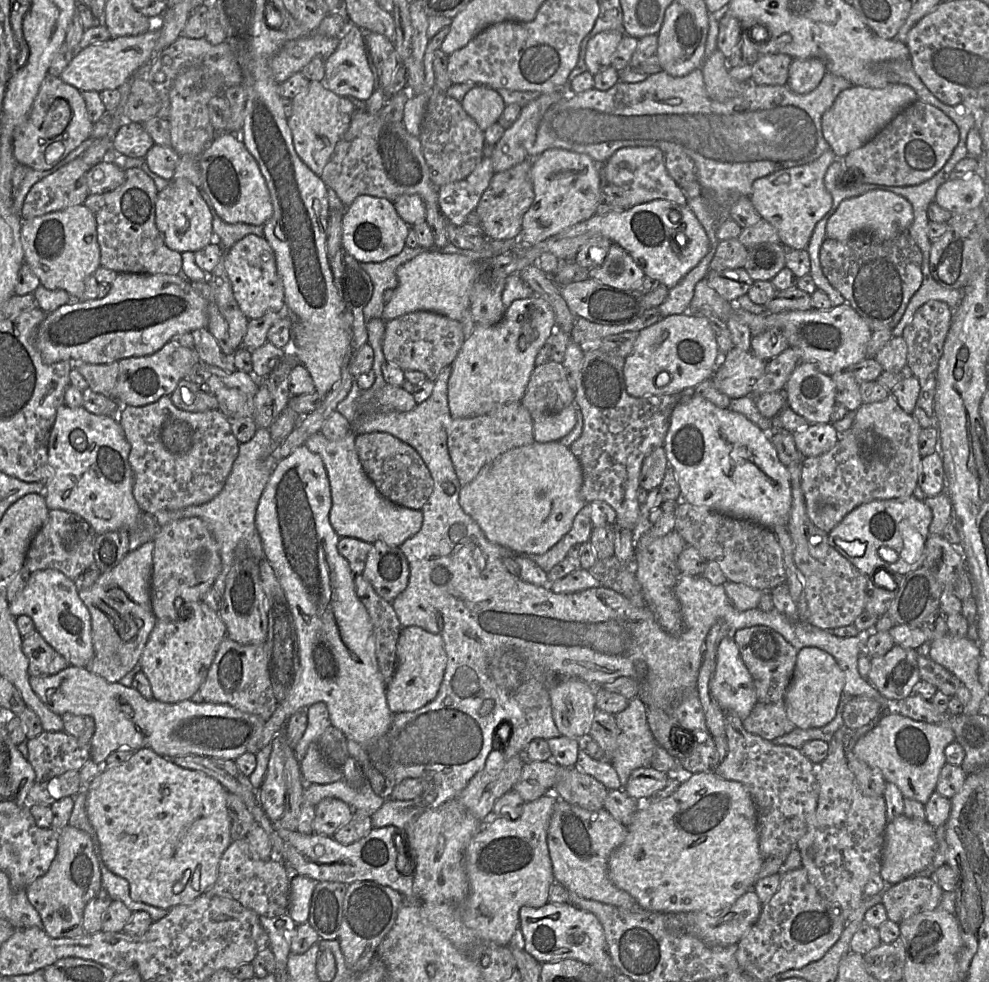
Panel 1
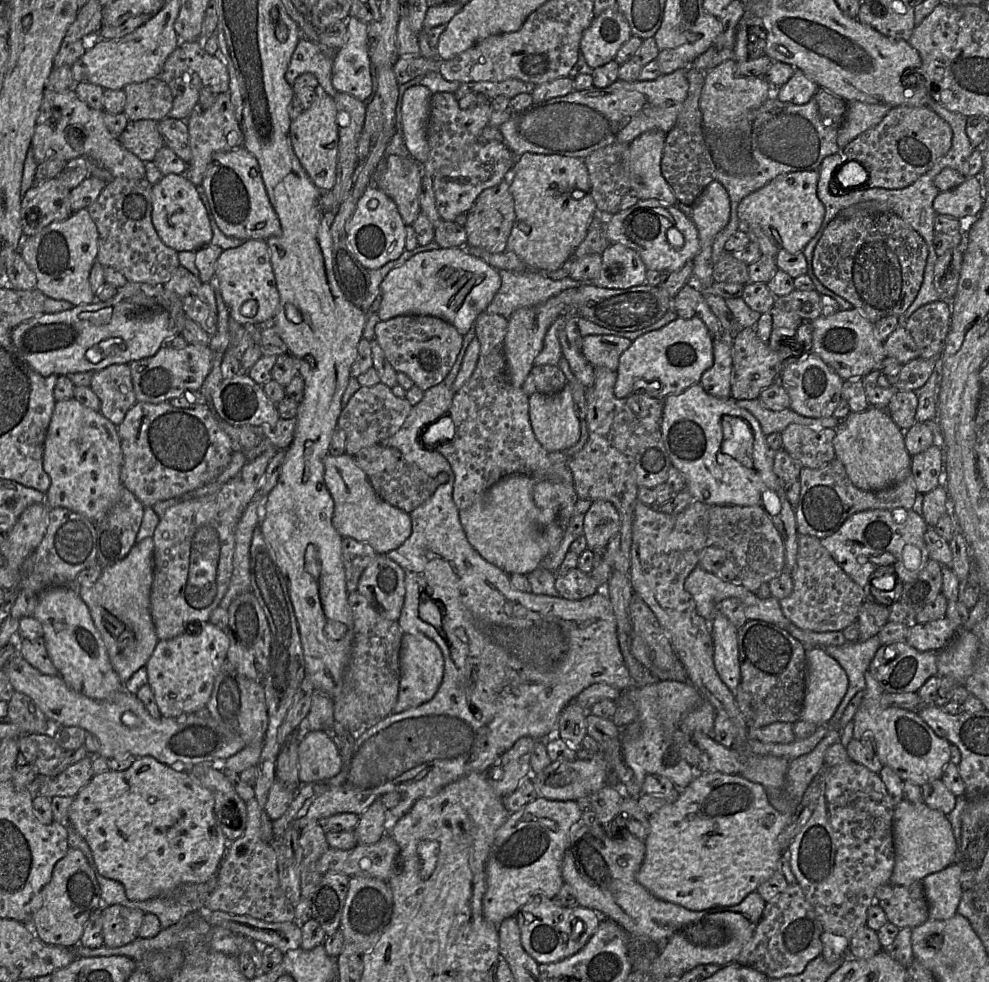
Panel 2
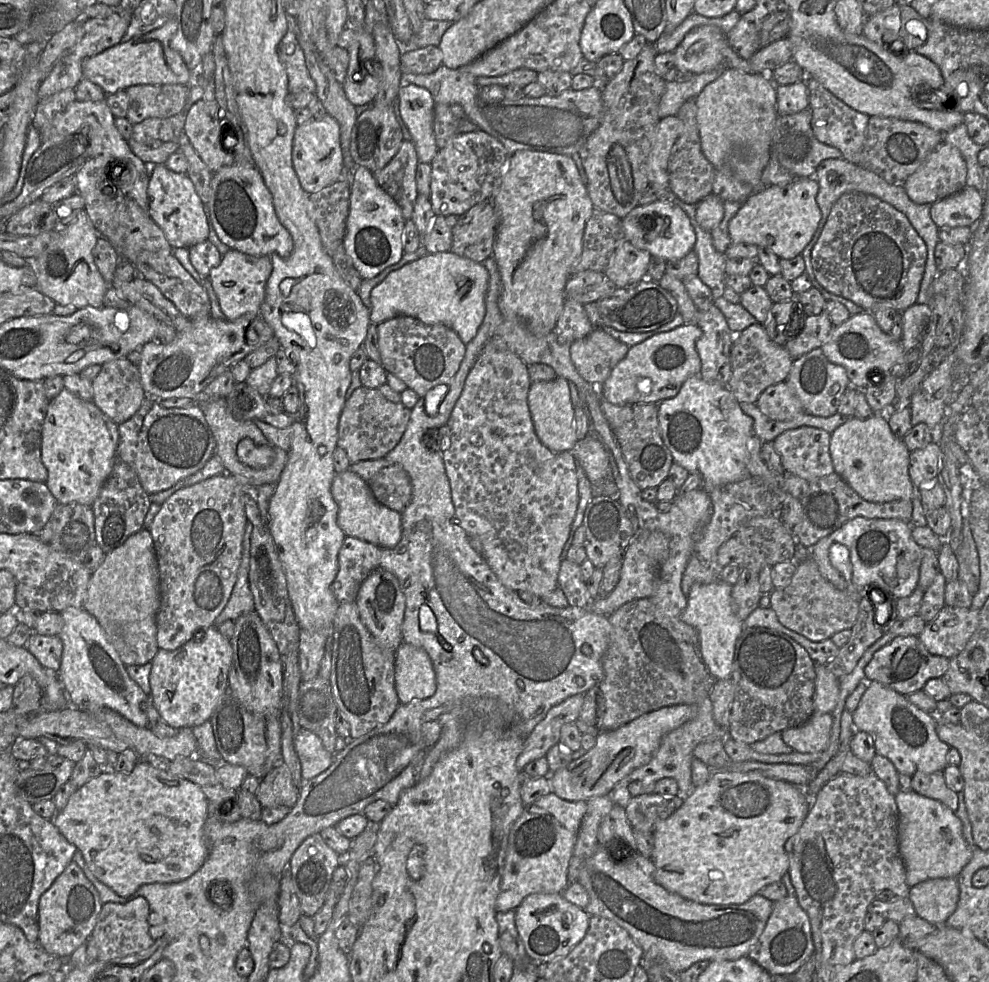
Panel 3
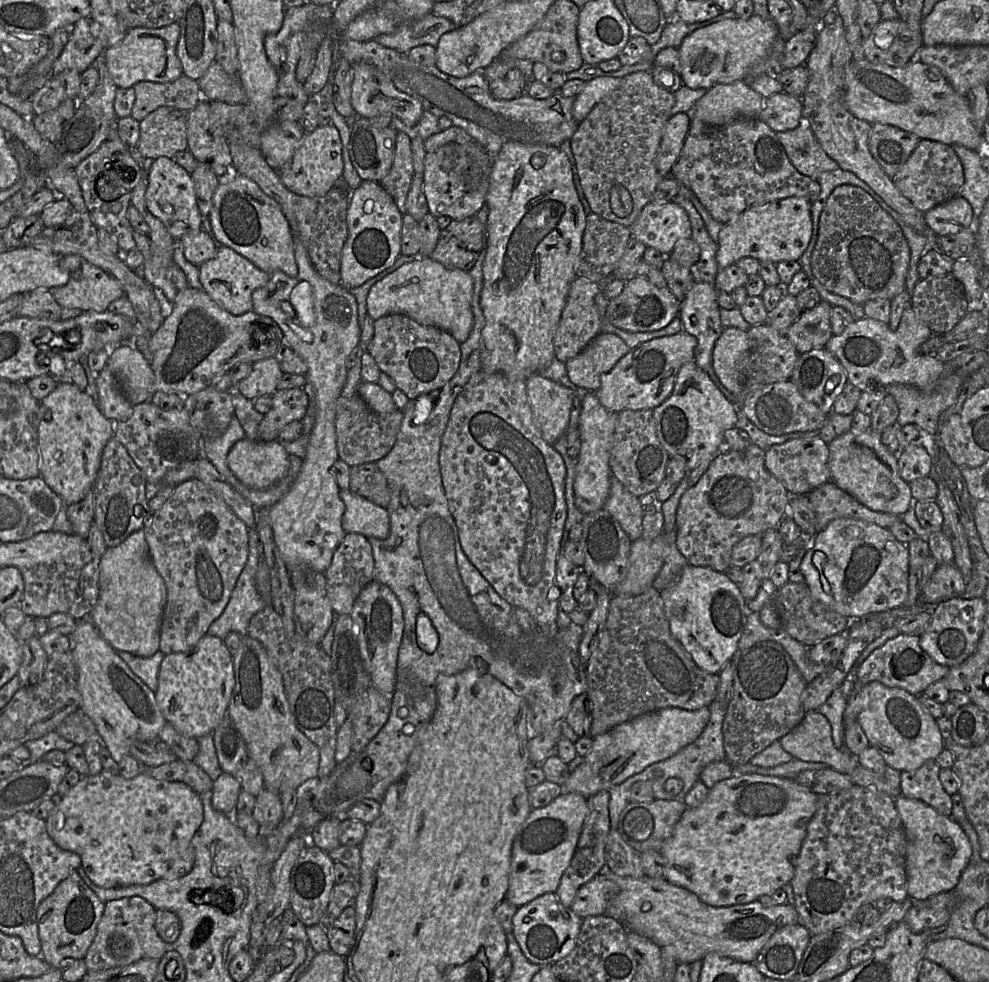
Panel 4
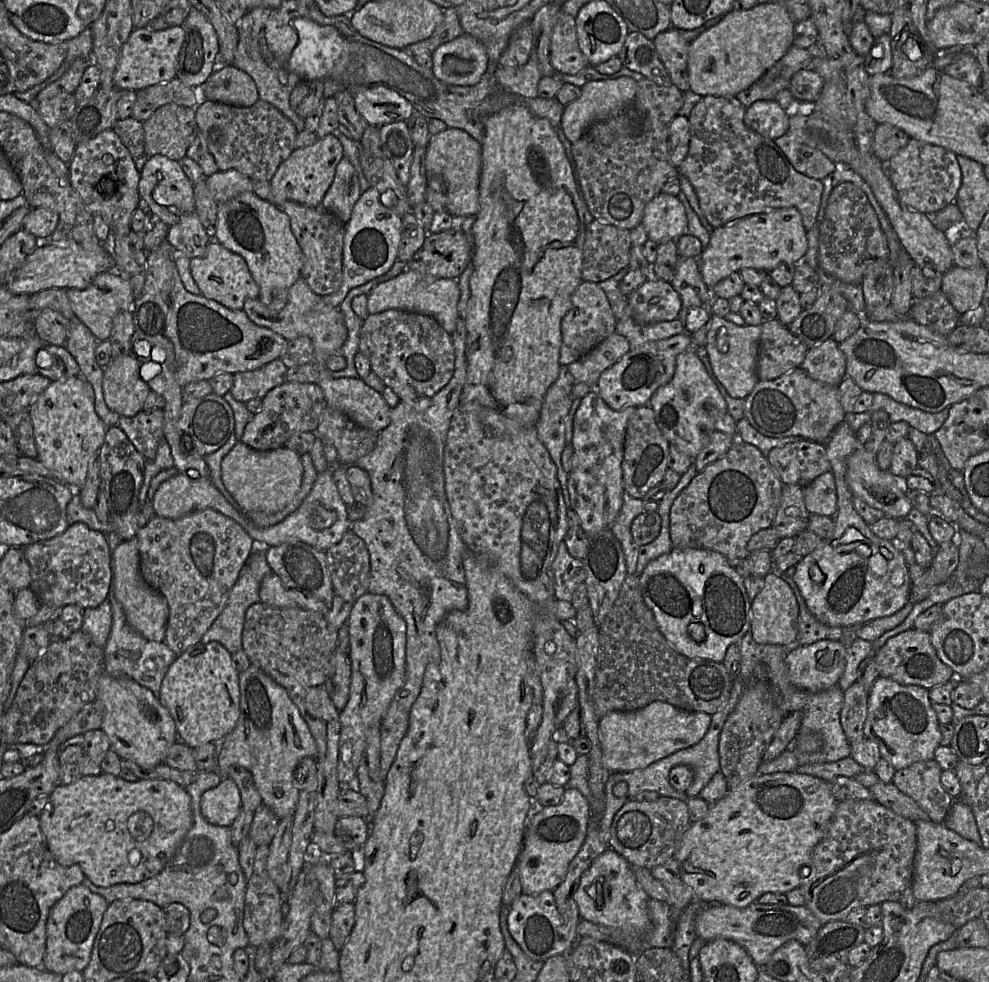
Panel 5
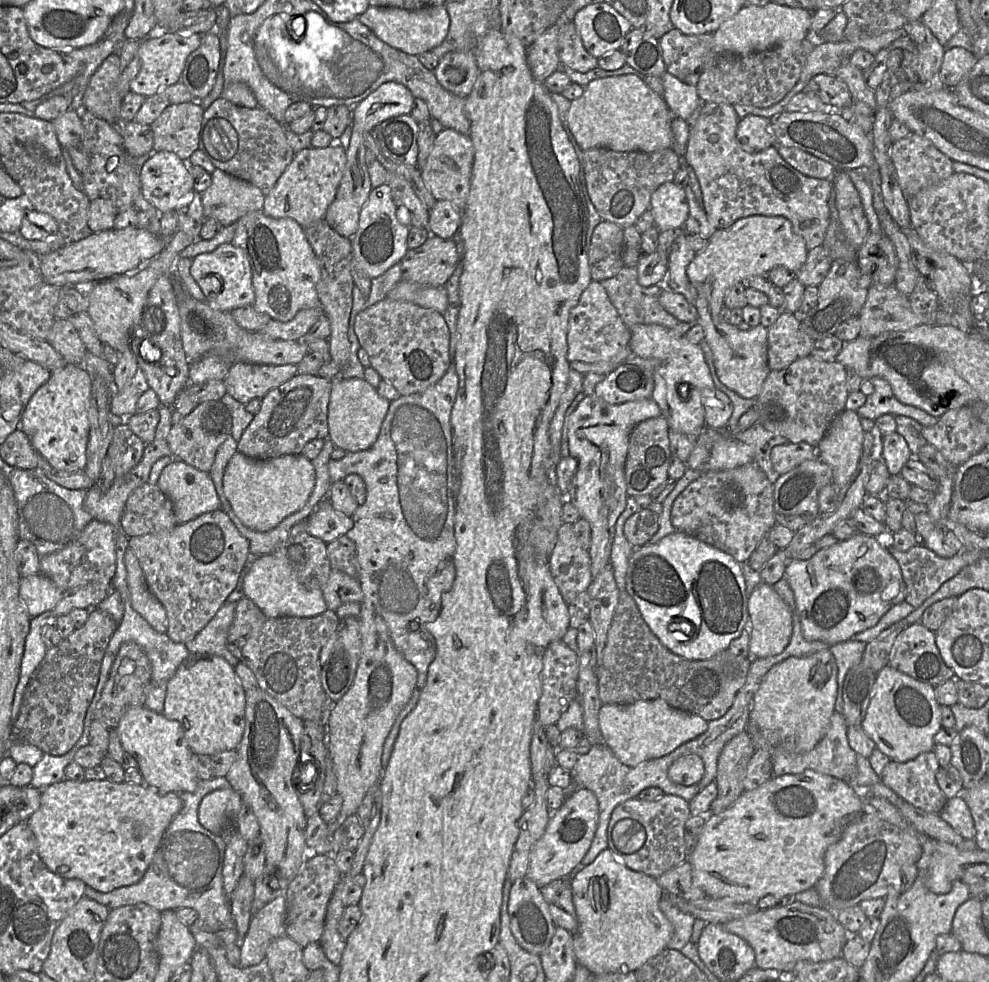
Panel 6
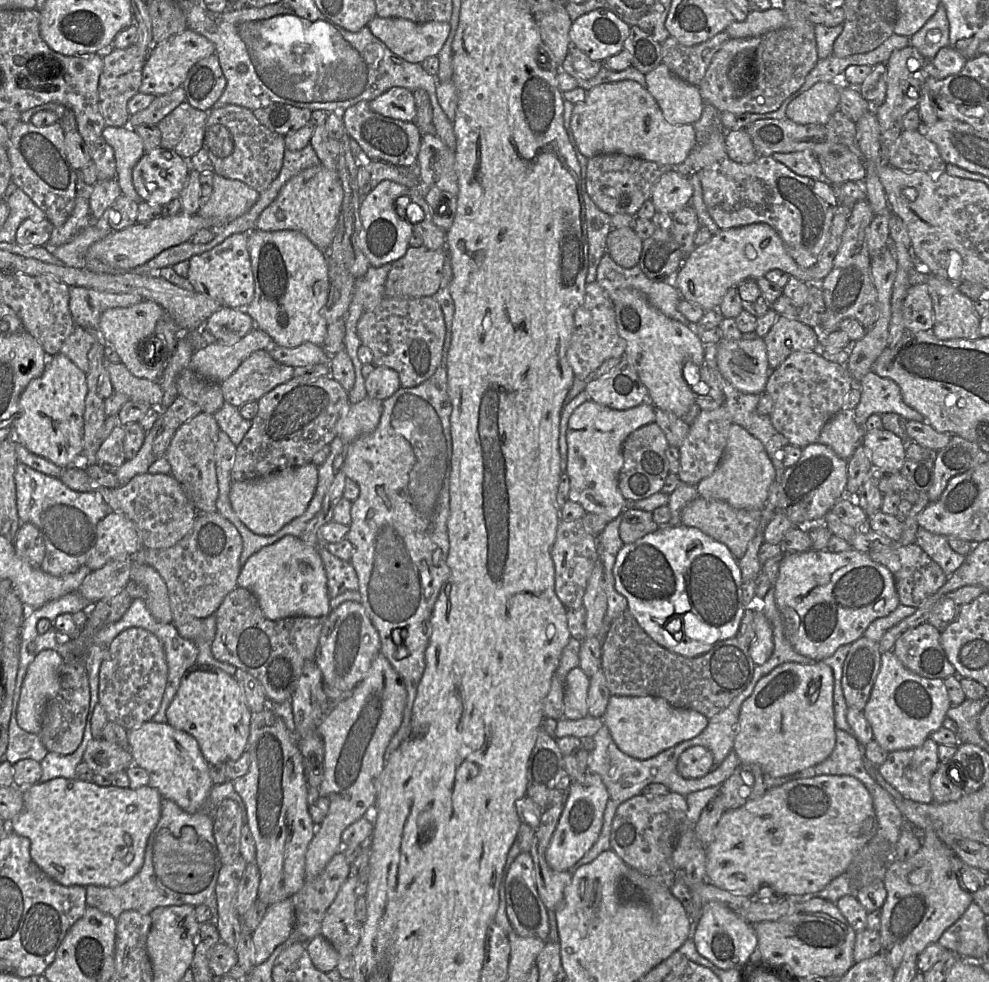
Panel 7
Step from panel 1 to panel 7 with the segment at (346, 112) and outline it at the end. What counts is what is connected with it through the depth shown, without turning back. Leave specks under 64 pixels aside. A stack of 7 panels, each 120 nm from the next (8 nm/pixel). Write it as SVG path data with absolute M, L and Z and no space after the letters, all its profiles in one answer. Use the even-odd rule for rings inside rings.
M319 164L299 172L284 184L275 200L259 215L255 229L298 231L320 250L326 251L335 236L342 201L343 188L338 173Z

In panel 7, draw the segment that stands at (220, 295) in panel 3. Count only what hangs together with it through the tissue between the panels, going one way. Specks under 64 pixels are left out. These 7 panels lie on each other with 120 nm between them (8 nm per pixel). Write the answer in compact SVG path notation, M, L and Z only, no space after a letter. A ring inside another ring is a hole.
M247 233L233 234L211 250L192 256L186 278L194 291L212 298L221 306L245 309L254 298L254 277Z

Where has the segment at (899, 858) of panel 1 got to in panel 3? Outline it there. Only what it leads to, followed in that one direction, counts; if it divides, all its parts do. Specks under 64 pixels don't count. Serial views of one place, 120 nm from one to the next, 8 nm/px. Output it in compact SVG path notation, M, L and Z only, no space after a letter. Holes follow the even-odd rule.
M900 791L895 796L895 801L899 811L899 852L908 886L933 878L957 877L970 861L973 848L965 841L962 823L955 812L939 801L914 791Z

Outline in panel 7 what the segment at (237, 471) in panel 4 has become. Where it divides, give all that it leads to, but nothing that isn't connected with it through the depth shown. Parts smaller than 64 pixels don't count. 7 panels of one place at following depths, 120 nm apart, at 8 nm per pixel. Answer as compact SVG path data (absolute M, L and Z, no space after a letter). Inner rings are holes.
M310 462L260 478L235 481L230 486L230 503L236 515L249 530L257 535L271 536L305 512L314 495L317 480L318 467Z

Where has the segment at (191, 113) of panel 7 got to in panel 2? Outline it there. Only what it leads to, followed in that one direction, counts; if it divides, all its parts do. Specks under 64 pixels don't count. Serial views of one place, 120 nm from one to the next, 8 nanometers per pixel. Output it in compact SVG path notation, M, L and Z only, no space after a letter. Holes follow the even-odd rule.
M155 120L129 121L118 140L143 162L153 161L156 153L165 146L159 121Z

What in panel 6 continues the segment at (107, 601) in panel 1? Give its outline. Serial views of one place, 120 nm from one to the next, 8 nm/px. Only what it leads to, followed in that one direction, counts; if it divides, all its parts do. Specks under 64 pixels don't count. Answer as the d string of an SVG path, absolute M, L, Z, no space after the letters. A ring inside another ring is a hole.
M127 547L124 554L127 583L133 609L159 633L166 633L168 619L164 606L149 590L143 571L134 551Z

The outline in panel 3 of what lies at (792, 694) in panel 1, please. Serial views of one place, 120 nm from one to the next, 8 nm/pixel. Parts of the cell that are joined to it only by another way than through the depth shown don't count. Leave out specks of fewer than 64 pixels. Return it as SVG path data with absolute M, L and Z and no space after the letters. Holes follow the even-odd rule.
M815 664L815 672L815 712L832 713L839 699L839 680L827 668L826 664Z

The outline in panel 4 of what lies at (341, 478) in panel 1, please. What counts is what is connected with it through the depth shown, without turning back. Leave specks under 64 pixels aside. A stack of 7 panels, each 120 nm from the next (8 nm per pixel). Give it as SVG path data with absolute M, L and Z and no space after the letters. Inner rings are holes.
M340 490L339 496L345 505L342 528L346 533L357 533L366 538L385 539L388 537L390 520L386 508L350 490Z

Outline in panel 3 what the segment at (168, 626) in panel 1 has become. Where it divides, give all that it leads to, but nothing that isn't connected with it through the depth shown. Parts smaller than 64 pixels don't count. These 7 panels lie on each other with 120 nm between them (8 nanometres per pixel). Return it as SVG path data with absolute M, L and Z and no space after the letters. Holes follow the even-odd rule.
M210 626L208 629L206 629L204 635L202 634L203 631L199 631L195 634L195 638L191 639L181 647L177 648L176 650L164 650L159 649L155 657L152 659L152 668L149 676L150 680L150 687L151 687L151 693L150 697L153 700L153 703L158 710L159 714L163 718L163 720L170 726L174 728L183 728L183 727L195 727L198 726L205 721L209 720L216 709L217 705L221 701L224 694L229 690L229 671L230 667L232 665L233 660L233 648L230 642L230 639L225 638L217 629L215 626Z

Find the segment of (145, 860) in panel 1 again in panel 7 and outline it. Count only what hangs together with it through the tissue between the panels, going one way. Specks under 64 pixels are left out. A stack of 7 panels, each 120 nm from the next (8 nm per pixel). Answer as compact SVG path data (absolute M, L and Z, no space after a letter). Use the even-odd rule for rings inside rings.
M57 777L23 789L23 808L9 822L9 830L30 840L33 862L55 882L63 886L118 886L141 869L149 835L161 816L162 799L159 791L148 785L137 789L103 787L94 782Z

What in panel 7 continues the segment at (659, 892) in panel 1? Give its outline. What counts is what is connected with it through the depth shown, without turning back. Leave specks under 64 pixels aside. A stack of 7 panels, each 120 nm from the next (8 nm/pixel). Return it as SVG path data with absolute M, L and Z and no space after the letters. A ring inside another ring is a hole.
M820 775L809 779L798 779L779 787L766 790L765 794L740 808L727 810L719 819L712 842L705 849L707 881L730 892L754 897L762 886L769 886L787 895L797 896L818 892L833 879L846 872L853 864L858 852L875 836L878 829L872 797L862 782L853 776Z

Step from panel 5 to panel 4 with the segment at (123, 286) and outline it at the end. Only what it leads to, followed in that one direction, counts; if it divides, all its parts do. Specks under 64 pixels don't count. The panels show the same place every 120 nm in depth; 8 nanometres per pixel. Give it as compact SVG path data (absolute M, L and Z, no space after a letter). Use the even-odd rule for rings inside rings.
M79 255L60 256L59 266L69 274L69 281L64 286L53 287L49 291L63 308L76 308L82 311L93 310L102 313L108 310L110 303L125 295L123 286L116 279Z

